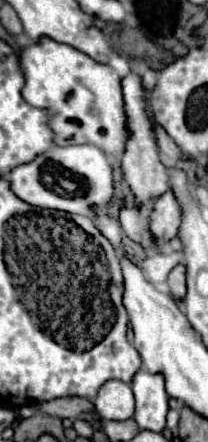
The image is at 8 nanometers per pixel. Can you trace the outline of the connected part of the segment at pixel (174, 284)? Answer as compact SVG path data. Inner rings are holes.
M177 265L171 273L169 273L169 289L171 295L175 295L175 301L183 301L187 287L185 287L185 279L187 279L187 271L183 265Z

